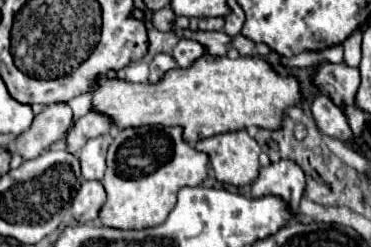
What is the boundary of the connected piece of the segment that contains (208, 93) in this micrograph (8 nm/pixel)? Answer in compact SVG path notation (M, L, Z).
M203 54L189 68L173 68L163 74L161 82L133 84L121 78L99 76L91 88L91 104L99 114L109 114L119 130L137 126L181 126L183 138L195 144L215 134L259 126L275 130L281 124L283 110L301 100L295 78L283 78L263 60L239 56L235 60Z

